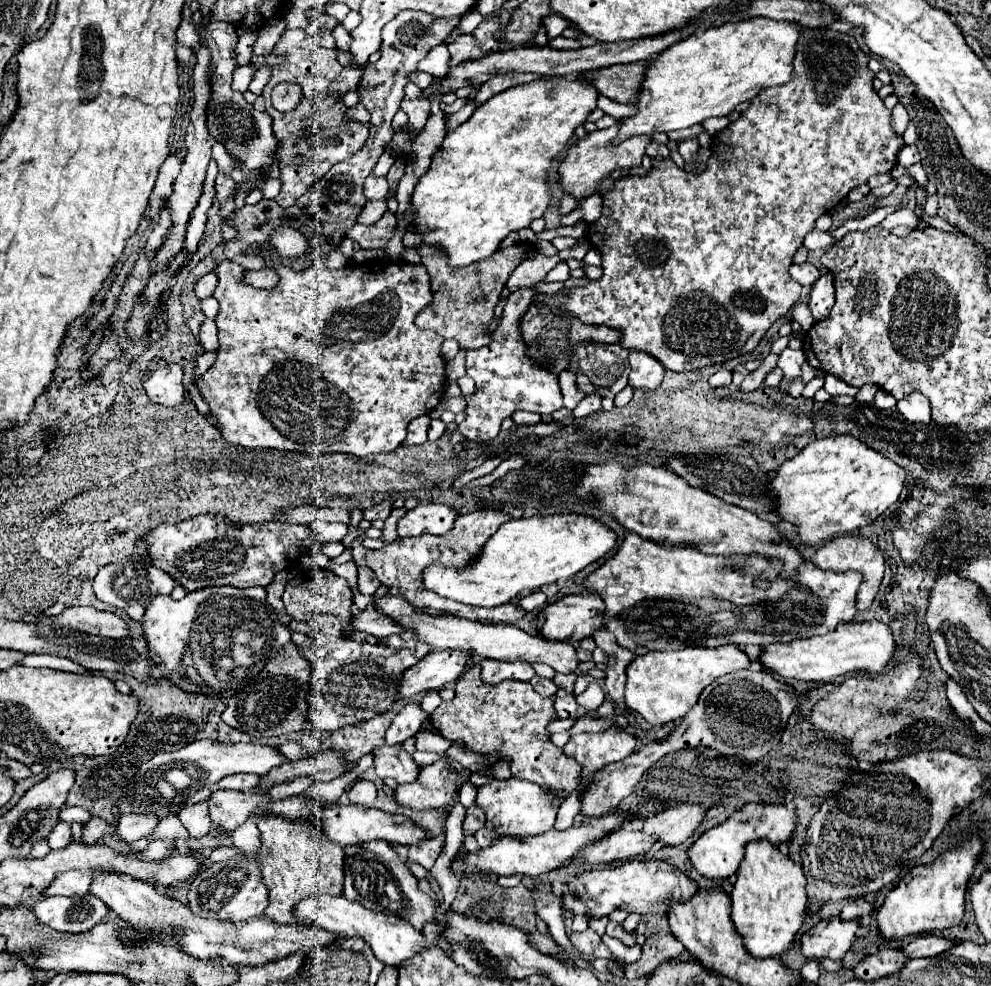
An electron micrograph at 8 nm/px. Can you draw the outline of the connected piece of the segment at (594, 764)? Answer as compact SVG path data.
M608 729L602 733L580 733L572 735L564 745L564 753L574 757L580 767L580 787L588 787L592 783L596 771L610 763L622 761L636 749L636 739L624 729Z

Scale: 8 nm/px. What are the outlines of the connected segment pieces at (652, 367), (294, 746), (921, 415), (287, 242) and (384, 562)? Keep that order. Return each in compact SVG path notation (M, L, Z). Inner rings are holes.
M630 351L630 387L652 391L660 385L664 367L658 359L652 359L652 355L646 355L644 351Z
M286 743L286 745L282 747L282 753L284 753L288 759L302 759L302 757L308 755L298 743Z
M912 393L904 399L898 401L898 411L904 415L906 421L910 423L920 423L920 425L930 425L930 403L924 395Z
M288 227L276 229L270 237L270 243L272 243L272 247L276 247L280 257L298 257L308 248L306 238L298 231L288 229Z
M480 509L468 515L460 515L454 523L454 529L446 535L420 535L420 537L396 537L392 543L386 543L380 549L368 549L362 547L360 541L354 539L352 543L352 555L356 565L364 565L370 567L376 577L388 585L388 593L400 593L404 595L412 605L420 605L420 608L432 608L444 613L452 613L458 618L464 618L472 621L494 621L494 623L512 623L516 619L522 618L526 611L520 605L506 603L498 607L472 607L463 603L456 602L451 599L445 599L433 591L430 591L422 585L422 569L430 563L430 561L440 561L446 565L456 565L456 561L468 561L474 555L480 553L482 545L486 543L486 539L490 535L494 535L494 531L502 525L510 521L510 515L504 511L494 511L494 509ZM390 567L390 573L388 573Z

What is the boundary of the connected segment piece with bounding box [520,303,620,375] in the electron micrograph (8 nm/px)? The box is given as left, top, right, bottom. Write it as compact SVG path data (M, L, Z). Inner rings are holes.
M530 303L524 317L520 317L520 333L526 341L528 357L538 367L548 369L554 375L560 375L568 367L572 359L572 347L576 347L576 343L620 343L618 331L610 331L610 327L580 323L576 315L562 311L560 307L550 307L546 303Z

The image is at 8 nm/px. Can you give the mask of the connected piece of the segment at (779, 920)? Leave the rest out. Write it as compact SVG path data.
M756 839L746 845L744 859L738 869L738 879L732 889L732 921L740 935L744 937L744 947L754 955L754 957L774 957L782 955L794 941L798 929L802 927L802 917L808 911L808 897L806 897L806 879L802 869L776 845L770 845L768 839Z

